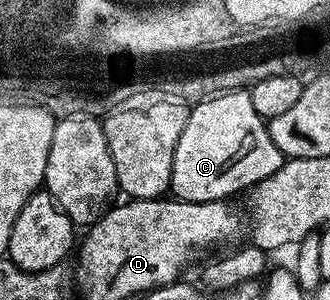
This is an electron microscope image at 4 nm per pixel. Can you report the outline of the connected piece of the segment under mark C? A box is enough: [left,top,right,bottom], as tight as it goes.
[171,91,287,202]

